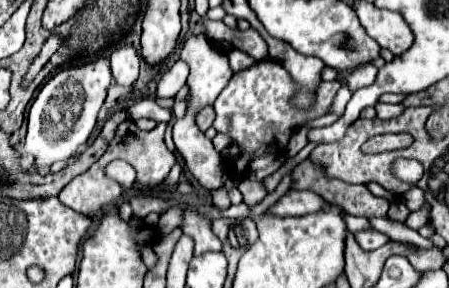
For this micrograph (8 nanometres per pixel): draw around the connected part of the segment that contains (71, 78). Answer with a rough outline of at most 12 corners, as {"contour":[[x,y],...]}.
{"contour":[[108,59],[64,69],[28,113],[22,153],[36,169],[88,141]]}

